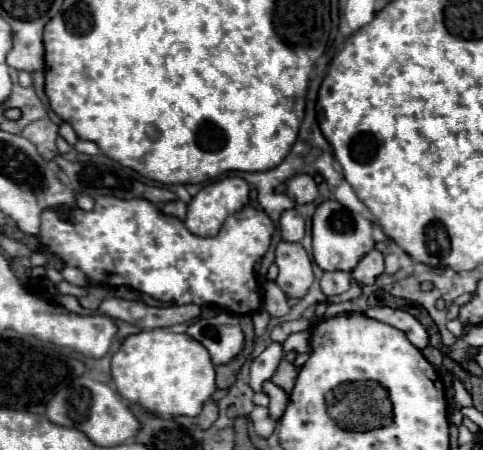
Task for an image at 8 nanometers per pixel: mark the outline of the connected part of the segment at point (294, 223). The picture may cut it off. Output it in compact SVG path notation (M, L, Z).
M287 210L281 214L279 228L281 228L281 236L285 242L301 242L305 234L305 220L301 218L297 210Z

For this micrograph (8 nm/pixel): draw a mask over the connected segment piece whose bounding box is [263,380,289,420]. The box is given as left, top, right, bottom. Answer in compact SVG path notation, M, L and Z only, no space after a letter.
M267 380L265 384L263 384L263 392L269 396L269 414L271 414L271 418L273 420L277 420L281 414L283 414L283 410L287 408L287 402L289 402L289 398L287 398L287 394L279 388L279 386L275 386L271 380Z

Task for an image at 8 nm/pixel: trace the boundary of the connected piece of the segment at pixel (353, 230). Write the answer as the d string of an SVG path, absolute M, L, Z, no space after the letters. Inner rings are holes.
M325 200L313 216L313 256L321 270L351 272L365 254L375 248L373 224L359 212L353 212L337 200Z

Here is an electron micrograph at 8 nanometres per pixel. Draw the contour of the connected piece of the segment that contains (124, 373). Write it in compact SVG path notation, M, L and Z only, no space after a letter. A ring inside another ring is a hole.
M167 328L141 330L137 334L129 334L121 348L111 358L111 374L117 386L117 392L129 402L137 400L145 410L157 416L197 416L215 392L215 368L207 350L187 334L175 334Z

